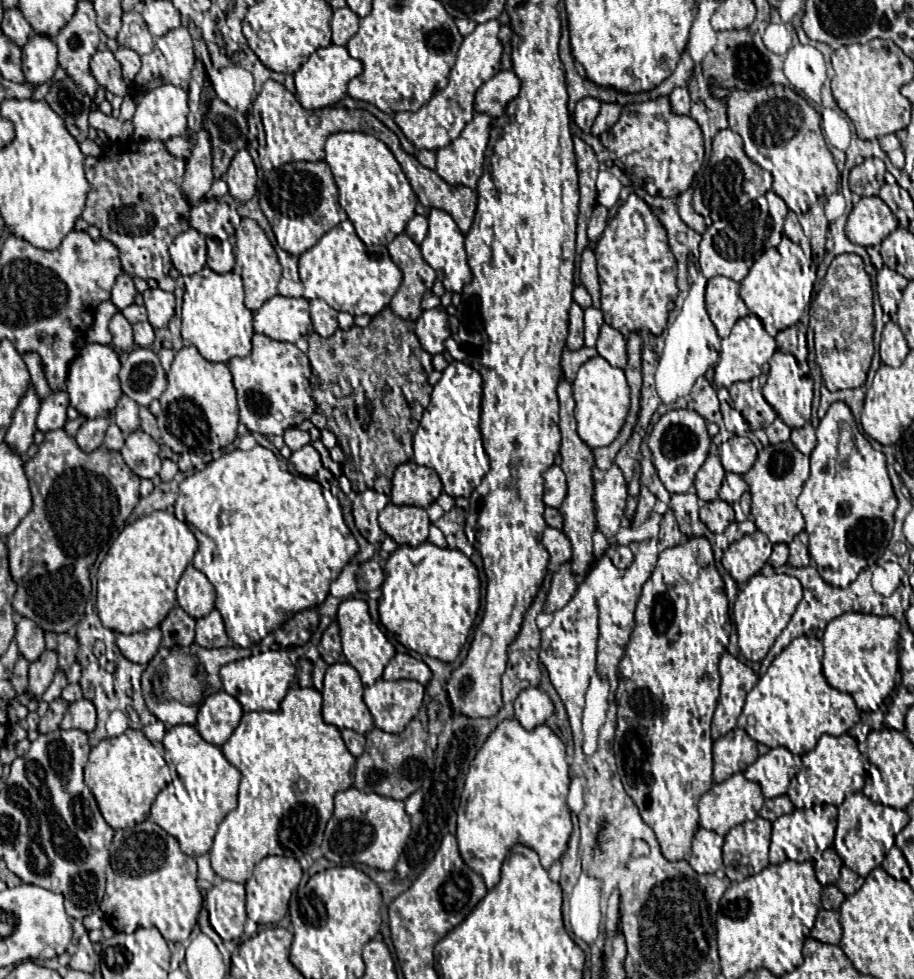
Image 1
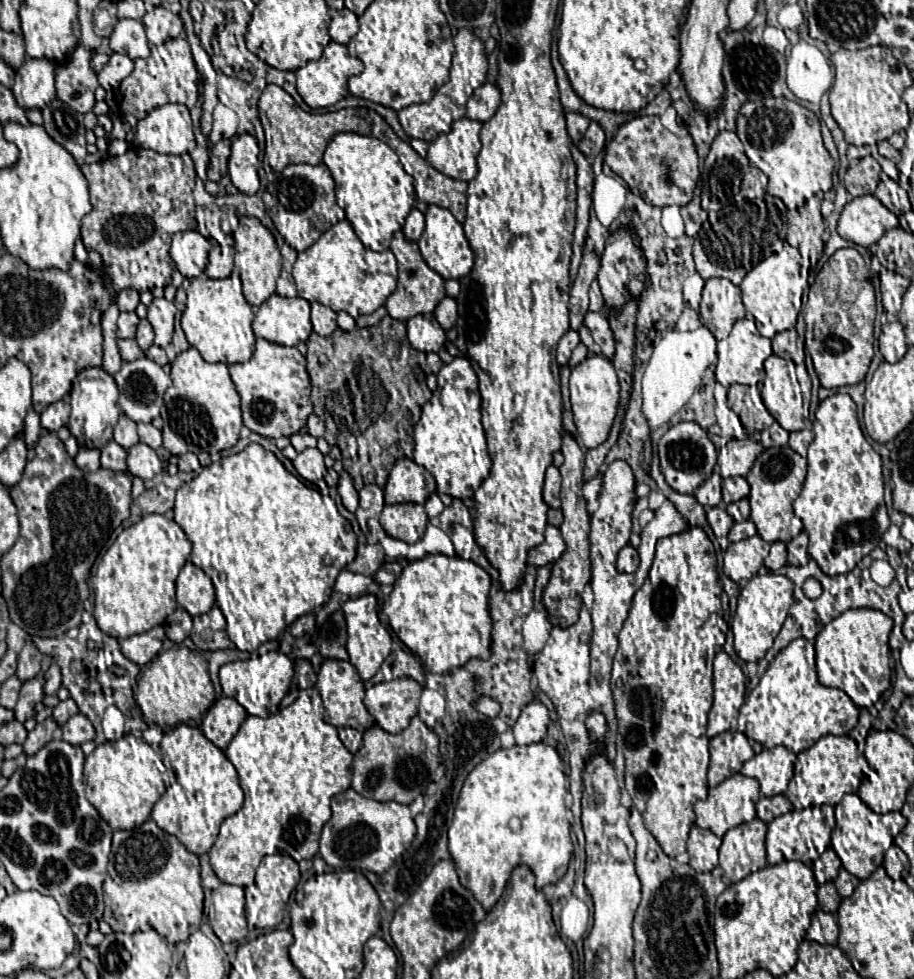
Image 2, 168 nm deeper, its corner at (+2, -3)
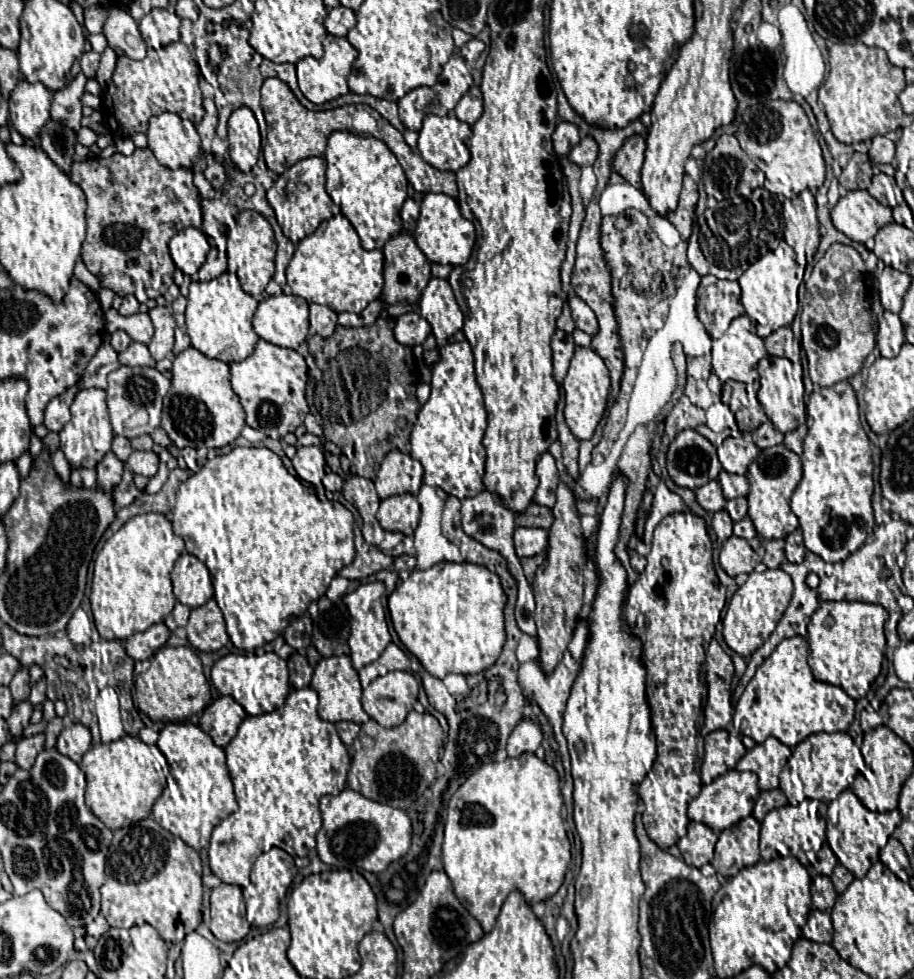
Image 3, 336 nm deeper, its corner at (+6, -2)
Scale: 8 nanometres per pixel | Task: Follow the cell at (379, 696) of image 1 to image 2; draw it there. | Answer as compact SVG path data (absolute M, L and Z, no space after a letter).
M392 679L368 687L364 705L384 731L398 733L406 729L410 719L418 713L420 693L422 687L414 679Z

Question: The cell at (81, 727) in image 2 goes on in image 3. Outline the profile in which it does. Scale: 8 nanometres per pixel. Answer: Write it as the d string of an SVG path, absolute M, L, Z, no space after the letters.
M74 722L70 726L66 726L62 730L62 734L58 736L58 744L56 744L56 750L68 758L72 758L74 762L80 762L82 756L86 754L86 750L90 748L92 744L92 736L90 736L90 730L80 724L80 722Z

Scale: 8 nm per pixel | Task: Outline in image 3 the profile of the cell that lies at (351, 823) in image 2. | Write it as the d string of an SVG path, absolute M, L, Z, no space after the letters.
M344 788L336 796L322 796L320 812L324 824L316 836L316 850L320 860L328 866L382 872L390 862L402 858L410 850L412 822L400 808L374 802L352 788Z

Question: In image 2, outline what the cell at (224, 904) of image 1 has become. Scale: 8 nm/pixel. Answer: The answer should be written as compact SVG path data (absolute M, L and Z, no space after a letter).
M224 883L216 891L212 891L212 903L214 921L210 925L216 937L222 943L242 941L248 935L244 889Z

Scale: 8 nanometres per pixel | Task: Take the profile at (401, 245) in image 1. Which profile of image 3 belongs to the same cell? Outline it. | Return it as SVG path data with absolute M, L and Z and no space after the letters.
M410 232L396 234L386 246L384 246L384 290L382 290L382 302L386 304L400 304L406 302L410 306L416 306L422 290L426 288L426 282L430 282L430 262L418 248L414 236Z

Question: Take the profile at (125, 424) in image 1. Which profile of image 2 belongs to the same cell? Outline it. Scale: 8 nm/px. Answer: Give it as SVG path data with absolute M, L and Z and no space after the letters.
M120 415L120 421L114 427L114 441L124 449L130 449L132 445L138 443L136 423L130 423L130 419L126 419L126 415Z

